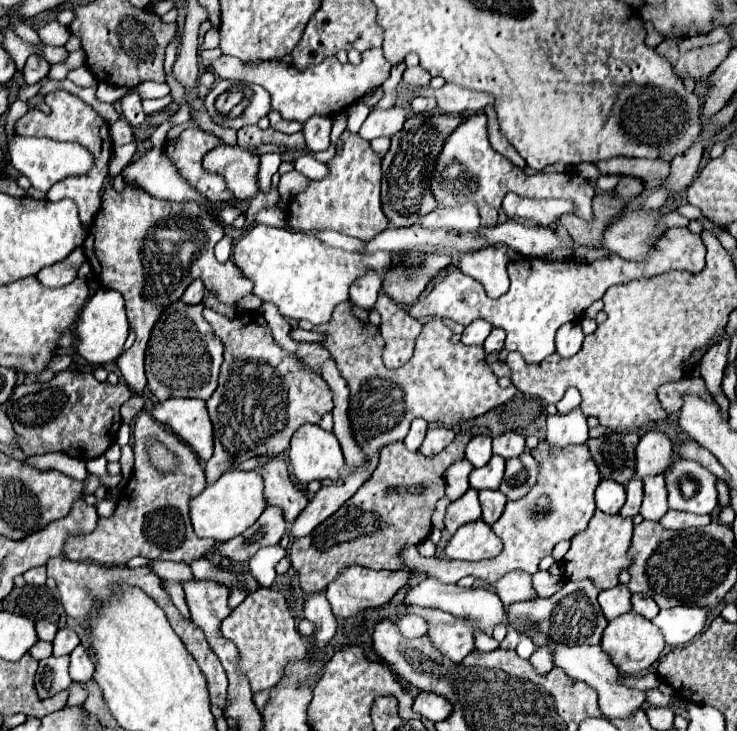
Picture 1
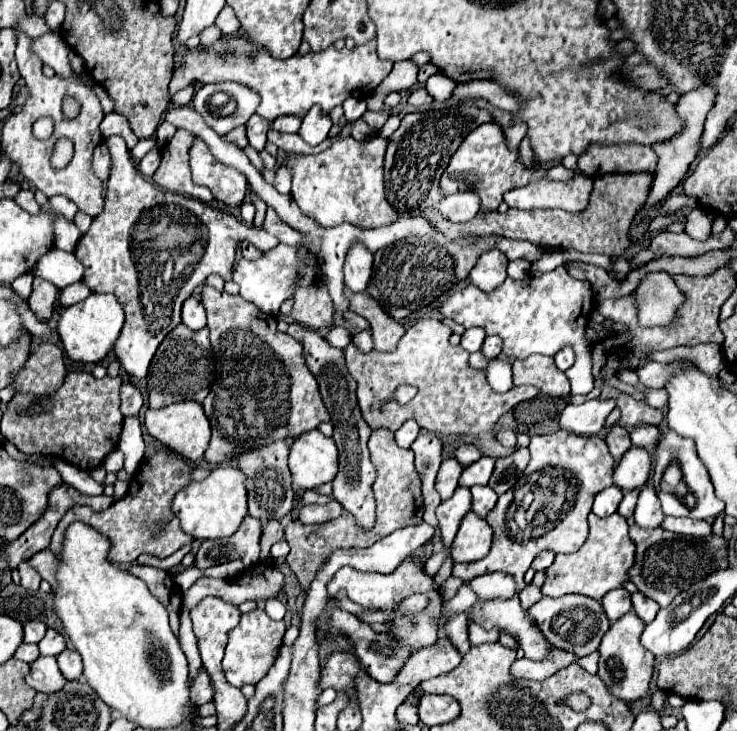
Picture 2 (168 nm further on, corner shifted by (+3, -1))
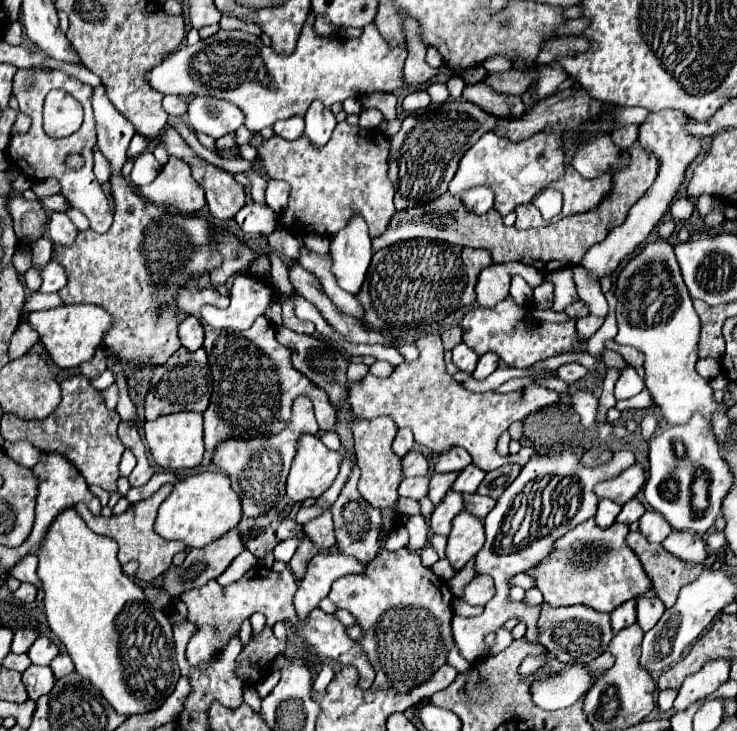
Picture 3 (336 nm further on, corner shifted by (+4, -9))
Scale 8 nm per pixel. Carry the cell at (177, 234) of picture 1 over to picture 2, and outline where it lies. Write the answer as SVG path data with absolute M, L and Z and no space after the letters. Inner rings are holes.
M109 136L107 146L113 158L113 166L107 180L105 208L99 216L93 218L91 228L81 236L75 248L75 256L85 266L83 282L91 288L91 292L111 292L121 302L125 310L125 326L121 330L121 338L113 346L113 352L121 360L121 366L129 376L145 378L157 346L167 336L167 332L181 322L179 312L185 298L189 298L197 286L203 286L205 278L213 272L217 272L225 282L233 278L237 244L241 240L252 240L257 248L265 251L277 246L279 240L265 230L257 230L255 226L239 222L227 212L211 208L201 200L159 190L137 170L137 164L133 162L129 148L121 136Z

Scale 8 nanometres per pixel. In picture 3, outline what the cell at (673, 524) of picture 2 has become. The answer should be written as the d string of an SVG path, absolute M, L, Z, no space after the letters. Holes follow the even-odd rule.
M672 532L664 542L662 542L664 550L668 550L672 556L680 558L682 562L690 562L690 564L700 564L704 562L704 558L708 556L706 552L706 542L702 540L702 536L698 534L690 534L690 532Z

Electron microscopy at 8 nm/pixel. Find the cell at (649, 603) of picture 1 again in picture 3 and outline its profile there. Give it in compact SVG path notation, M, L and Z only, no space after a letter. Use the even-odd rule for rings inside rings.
M640 598L636 608L638 608L638 624L644 632L648 628L654 628L654 624L660 620L660 616L666 610L660 598Z

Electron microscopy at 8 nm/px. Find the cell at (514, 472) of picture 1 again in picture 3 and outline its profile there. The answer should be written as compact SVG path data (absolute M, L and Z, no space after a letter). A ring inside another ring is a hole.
M504 464L492 472L486 472L484 480L480 482L478 492L492 496L492 498L500 498L502 492L516 480L516 476L520 474L520 466L518 464Z

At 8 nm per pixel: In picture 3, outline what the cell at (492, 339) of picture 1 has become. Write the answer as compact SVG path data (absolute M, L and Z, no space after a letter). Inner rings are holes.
M484 354L482 358L480 358L480 362L478 362L478 366L476 366L476 370L474 370L474 378L476 380L484 380L484 378L488 378L494 370L498 368L498 356L496 354Z

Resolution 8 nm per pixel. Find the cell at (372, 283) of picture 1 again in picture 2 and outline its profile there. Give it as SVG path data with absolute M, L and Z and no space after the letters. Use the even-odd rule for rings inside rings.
M353 244L345 260L345 286L351 292L365 292L373 268L373 254L363 244Z

